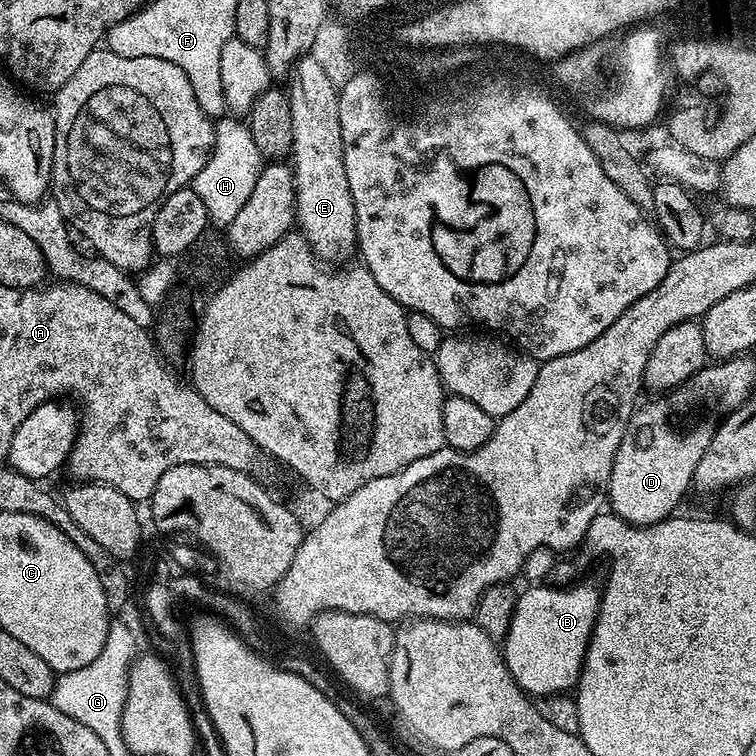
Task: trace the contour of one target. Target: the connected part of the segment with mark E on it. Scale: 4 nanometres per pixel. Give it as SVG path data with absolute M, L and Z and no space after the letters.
M309 54L296 61L290 73L290 85L287 89L288 101L292 107L294 122L294 142L290 153L290 167L296 174L296 224L304 241L310 245L317 260L328 266L340 266L348 255L357 251L356 211L350 194L350 182L346 182L344 165L344 147L342 146L342 122L338 118L340 93L338 85L330 81L329 75L318 66L318 62Z

